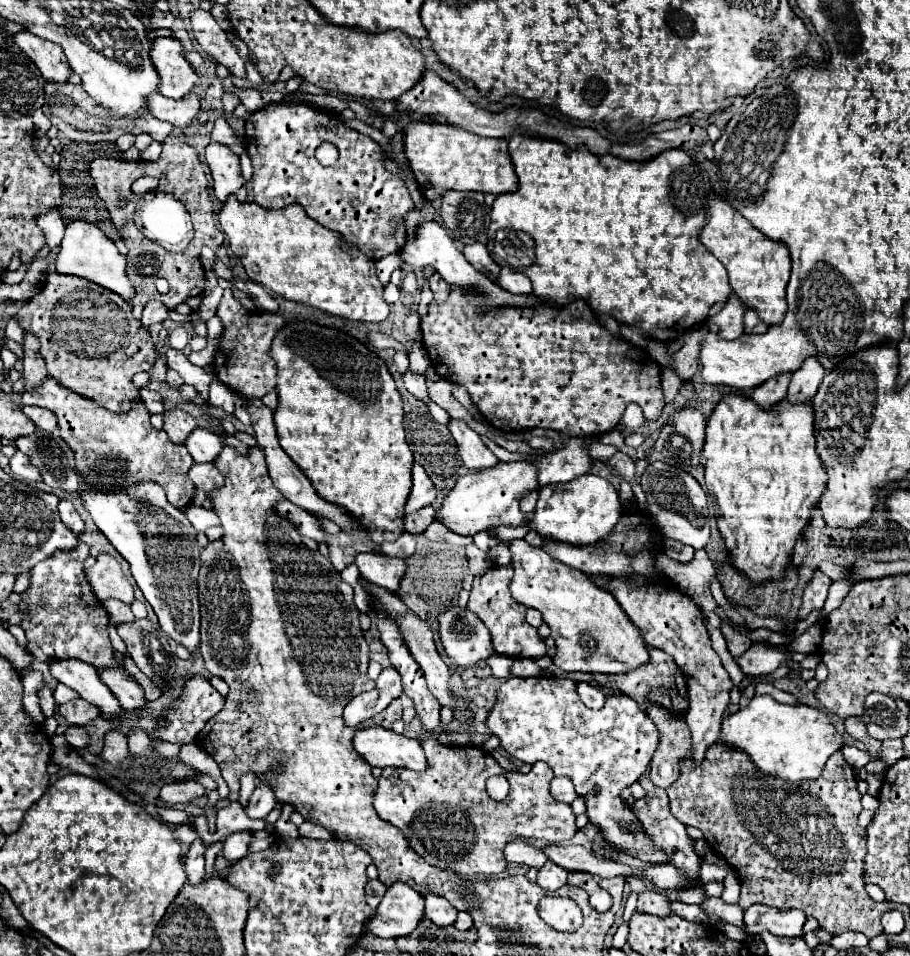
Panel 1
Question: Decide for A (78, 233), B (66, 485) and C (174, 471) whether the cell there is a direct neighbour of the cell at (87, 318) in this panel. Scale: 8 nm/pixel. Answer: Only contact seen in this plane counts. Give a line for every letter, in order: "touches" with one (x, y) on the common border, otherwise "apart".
A: touches (95, 284)
B: apart
C: touches (91, 399)

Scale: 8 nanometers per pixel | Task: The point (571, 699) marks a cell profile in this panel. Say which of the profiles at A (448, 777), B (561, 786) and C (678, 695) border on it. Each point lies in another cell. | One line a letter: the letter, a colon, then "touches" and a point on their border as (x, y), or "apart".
A: touches (545, 764)
B: touches (570, 782)
C: touches (634, 700)

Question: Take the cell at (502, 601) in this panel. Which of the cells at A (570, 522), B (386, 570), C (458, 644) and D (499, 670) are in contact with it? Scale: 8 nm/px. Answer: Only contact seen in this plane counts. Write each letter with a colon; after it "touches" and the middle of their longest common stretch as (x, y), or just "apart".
A: apart
B: apart
C: touches (485, 626)
D: touches (504, 654)

